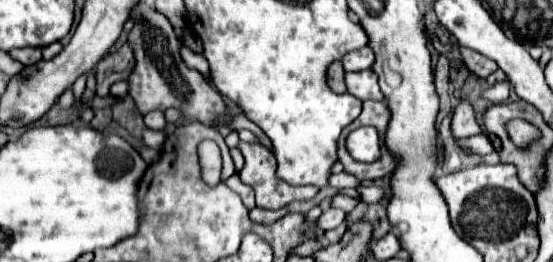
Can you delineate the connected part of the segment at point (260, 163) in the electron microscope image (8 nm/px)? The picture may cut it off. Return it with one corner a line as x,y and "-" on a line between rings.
239,143
239,149
245,157
245,167
239,177
245,185
251,185
255,191
257,207
263,209
281,209
291,201
309,201
317,193
315,187
289,185
275,175
277,161
271,151
259,143

